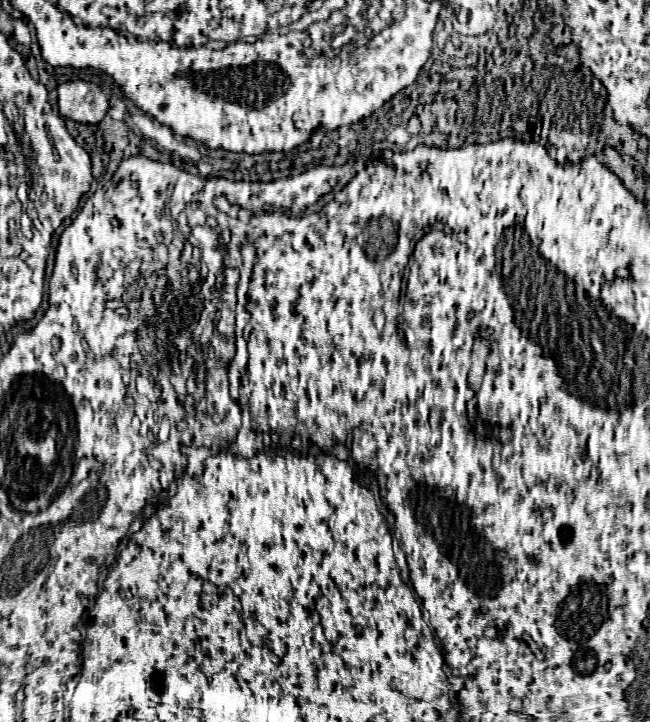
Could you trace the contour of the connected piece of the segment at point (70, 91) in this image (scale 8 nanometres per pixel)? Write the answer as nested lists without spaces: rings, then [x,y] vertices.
[[[68,81],[58,87],[60,113],[78,123],[100,123],[108,113],[108,97],[94,83]]]

